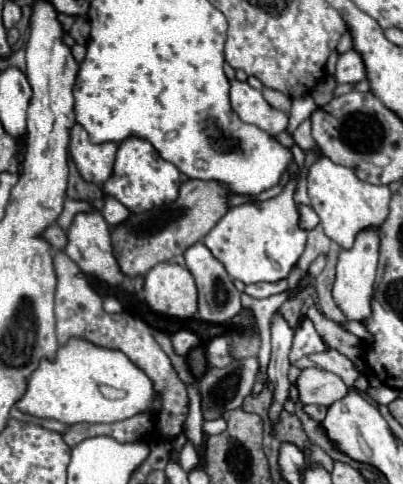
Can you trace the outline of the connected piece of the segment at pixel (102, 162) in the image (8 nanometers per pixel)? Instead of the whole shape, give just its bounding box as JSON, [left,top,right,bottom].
[69,123,117,185]

